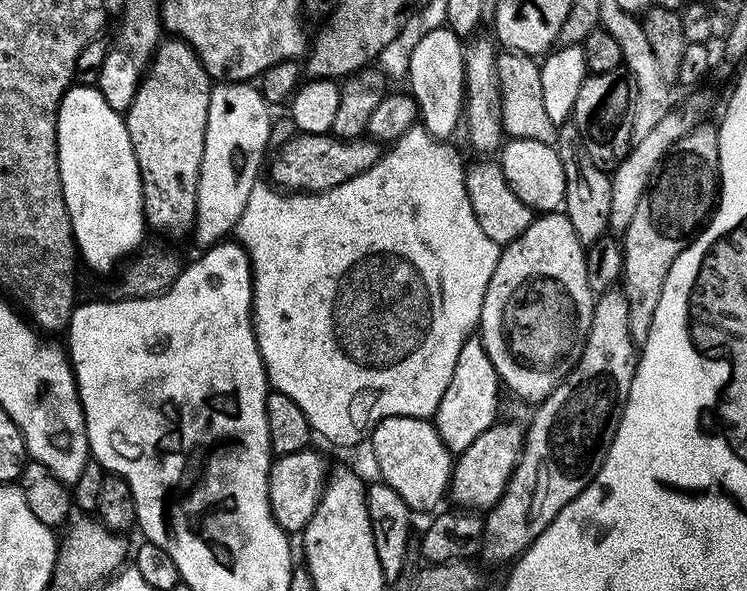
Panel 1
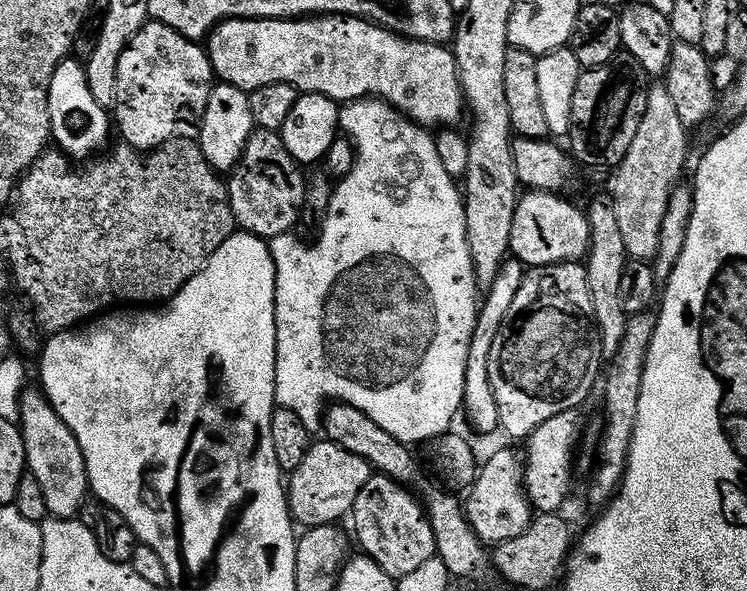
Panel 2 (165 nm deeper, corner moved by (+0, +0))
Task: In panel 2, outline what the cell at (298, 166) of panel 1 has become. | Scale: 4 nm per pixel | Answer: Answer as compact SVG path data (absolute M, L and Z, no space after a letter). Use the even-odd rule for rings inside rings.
M257 127L250 134L238 162L226 176L228 205L232 211L232 217L236 219L236 228L261 238L271 238L283 232L292 232L300 219L305 179L301 165L297 164L296 159L286 150L279 131Z

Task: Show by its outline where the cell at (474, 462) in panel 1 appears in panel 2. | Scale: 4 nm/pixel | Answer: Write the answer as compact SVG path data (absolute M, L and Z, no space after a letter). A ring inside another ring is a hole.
M576 410L554 414L526 437L528 445L522 451L522 483L529 505L537 513L556 512L568 496L568 483L572 480L572 447L580 428L580 414Z

